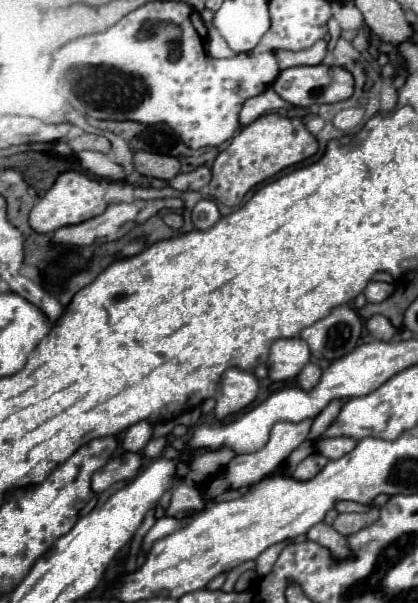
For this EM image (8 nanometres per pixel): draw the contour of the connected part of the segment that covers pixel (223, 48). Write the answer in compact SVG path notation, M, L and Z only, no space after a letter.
M208 25L208 37L210 37L210 55L212 57L232 57L234 51L228 47L228 43L222 39L222 35L212 27Z

